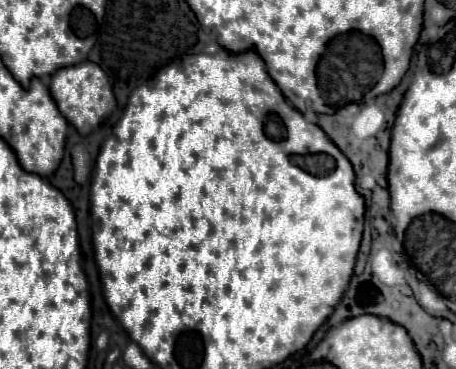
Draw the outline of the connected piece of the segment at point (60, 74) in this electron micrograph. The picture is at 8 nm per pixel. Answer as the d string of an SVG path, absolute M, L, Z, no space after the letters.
M81 62L81 64L75 64L75 66L59 68L51 76L49 90L51 90L51 96L55 98L61 114L81 134L89 134L117 106L115 94L113 94L113 86L109 82L109 76L93 62Z

